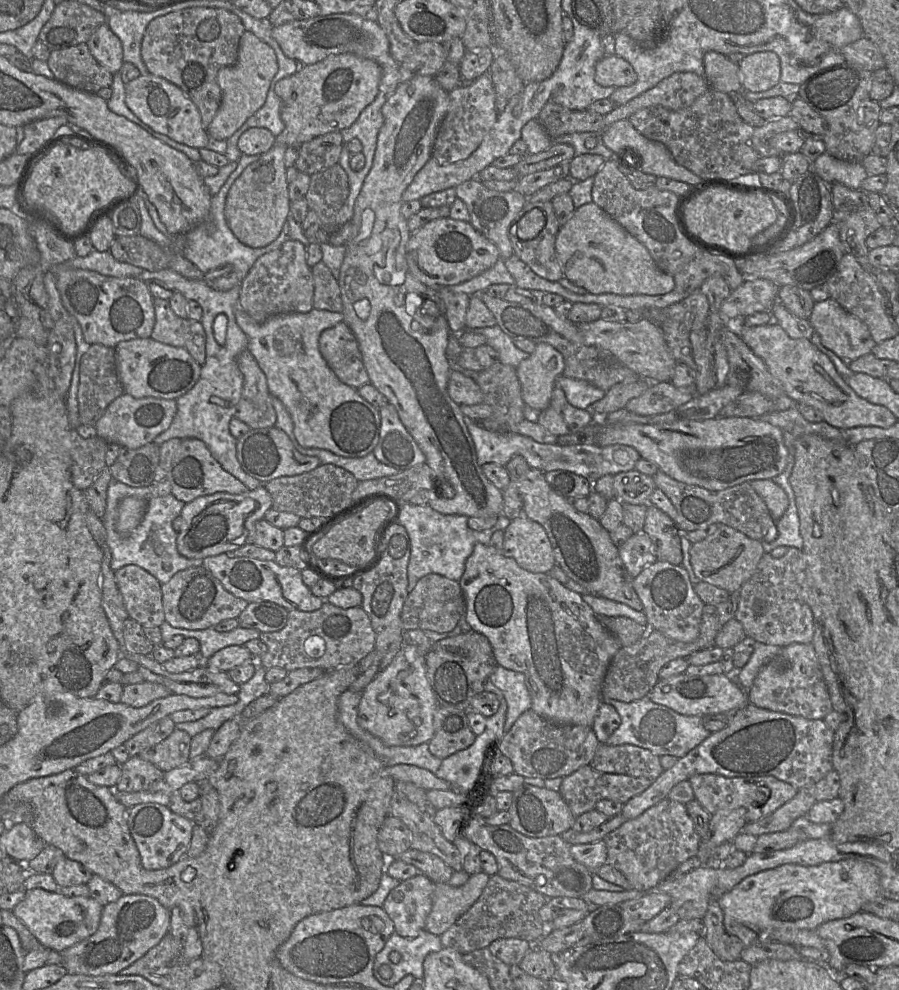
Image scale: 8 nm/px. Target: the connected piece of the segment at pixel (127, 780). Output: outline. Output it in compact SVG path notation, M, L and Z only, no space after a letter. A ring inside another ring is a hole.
M138 755L121 765L121 777L115 787L116 793L133 793L148 789L159 781L164 772Z

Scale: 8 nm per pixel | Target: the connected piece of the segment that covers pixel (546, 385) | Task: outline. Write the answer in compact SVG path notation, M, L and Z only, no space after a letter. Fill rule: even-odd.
M547 343L536 344L534 352L517 367L524 403L534 412L549 405L557 378L563 375L563 355Z

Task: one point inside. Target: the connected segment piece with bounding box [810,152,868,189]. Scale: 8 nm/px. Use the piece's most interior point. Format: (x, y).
(851, 174)

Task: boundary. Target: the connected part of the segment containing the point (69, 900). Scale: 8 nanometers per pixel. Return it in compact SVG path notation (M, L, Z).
M34 888L26 892L25 899L12 912L46 948L61 952L94 934L101 921L103 906L91 896L66 896Z

